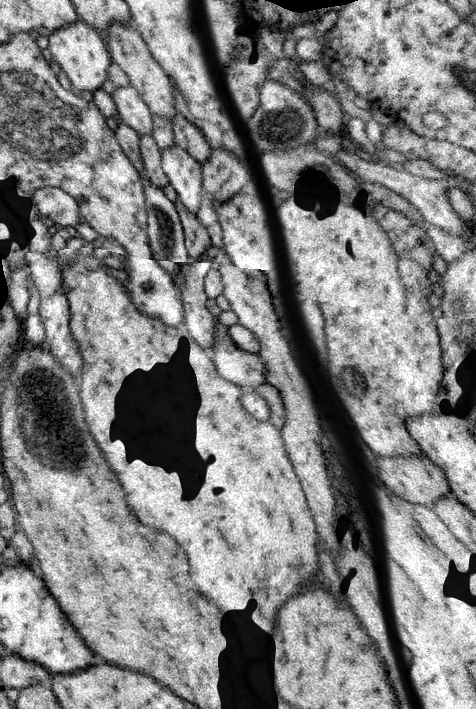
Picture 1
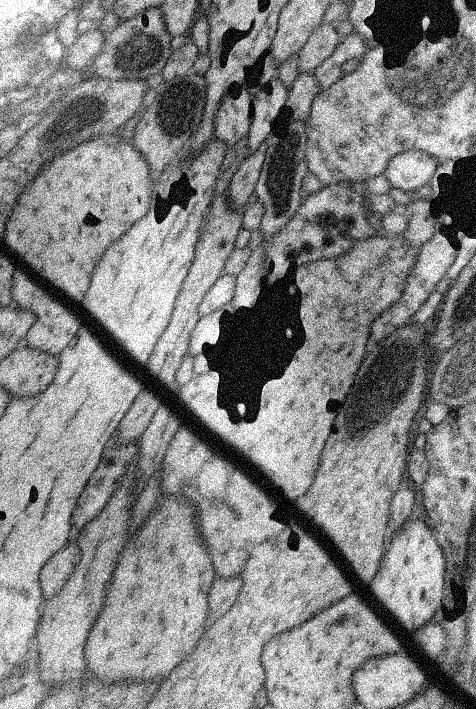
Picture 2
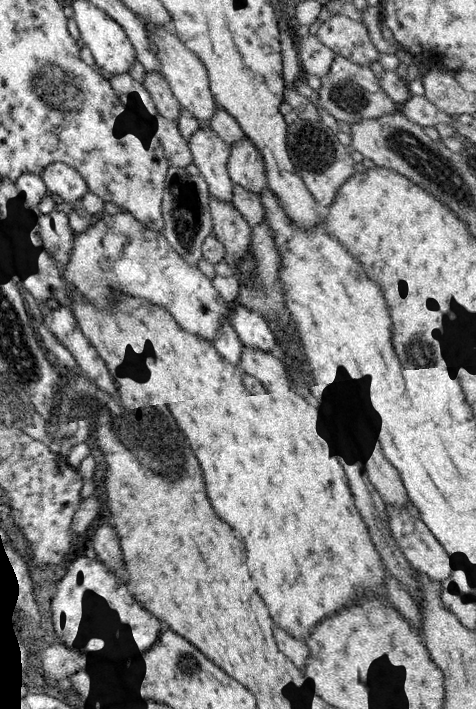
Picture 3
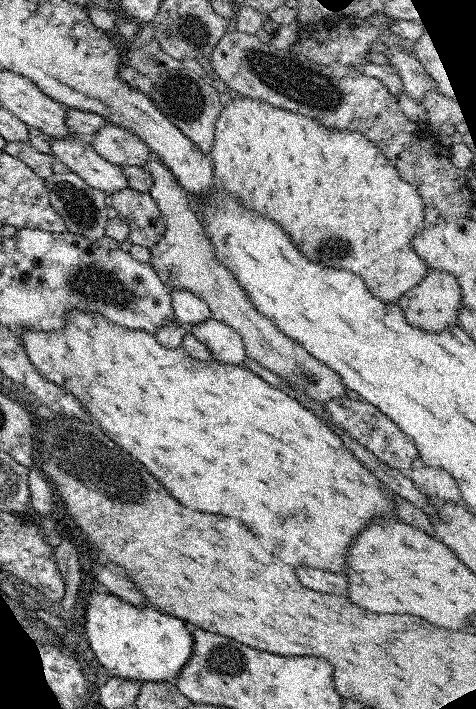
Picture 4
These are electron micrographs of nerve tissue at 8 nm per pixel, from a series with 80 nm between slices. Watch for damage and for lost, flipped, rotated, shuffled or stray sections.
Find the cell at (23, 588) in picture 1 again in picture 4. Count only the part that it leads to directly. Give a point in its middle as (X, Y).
(139, 642)

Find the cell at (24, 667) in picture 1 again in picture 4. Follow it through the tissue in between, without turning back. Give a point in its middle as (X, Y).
(115, 693)

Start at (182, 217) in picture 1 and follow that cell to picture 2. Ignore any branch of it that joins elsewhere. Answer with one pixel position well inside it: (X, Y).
(242, 186)

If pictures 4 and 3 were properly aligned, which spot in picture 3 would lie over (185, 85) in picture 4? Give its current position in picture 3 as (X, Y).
(325, 146)

